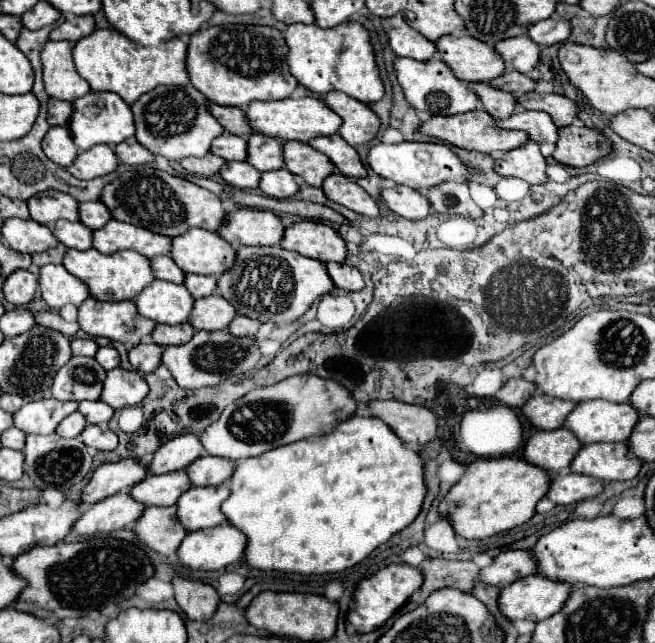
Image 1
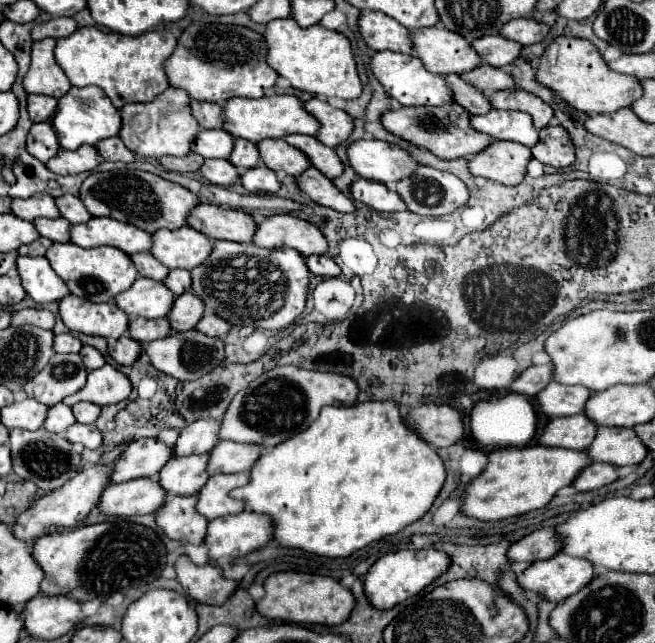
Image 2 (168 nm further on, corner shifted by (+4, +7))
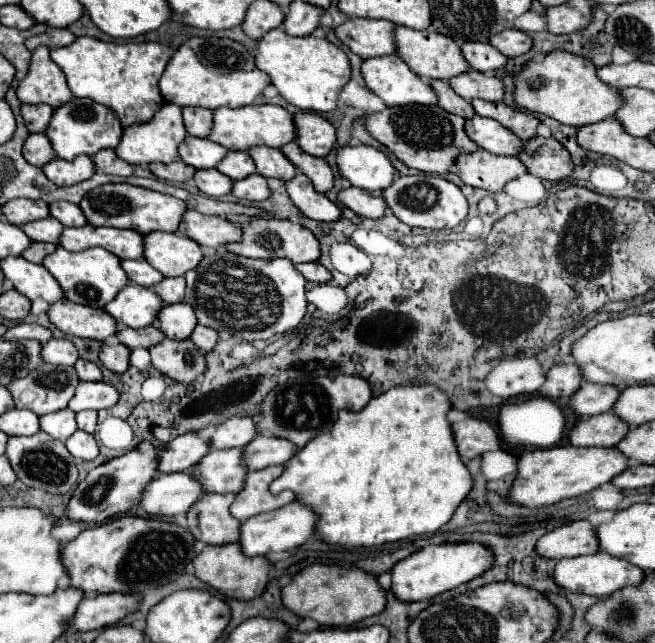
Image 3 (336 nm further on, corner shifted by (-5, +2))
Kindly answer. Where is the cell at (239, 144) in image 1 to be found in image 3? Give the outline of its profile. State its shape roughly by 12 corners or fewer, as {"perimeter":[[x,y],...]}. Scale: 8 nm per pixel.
{"perimeter":[[186,137],[178,157],[194,169],[216,167],[228,153],[208,139]]}

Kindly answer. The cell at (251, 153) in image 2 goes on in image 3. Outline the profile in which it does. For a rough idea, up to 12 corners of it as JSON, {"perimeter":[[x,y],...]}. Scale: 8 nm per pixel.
{"perimeter":[[228,151],[216,165],[232,181],[256,171],[246,151]]}

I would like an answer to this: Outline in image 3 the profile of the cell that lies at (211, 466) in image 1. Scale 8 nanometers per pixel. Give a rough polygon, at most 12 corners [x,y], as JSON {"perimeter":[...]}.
{"perimeter":[[272,435],[244,447],[250,471],[284,465],[296,447]]}

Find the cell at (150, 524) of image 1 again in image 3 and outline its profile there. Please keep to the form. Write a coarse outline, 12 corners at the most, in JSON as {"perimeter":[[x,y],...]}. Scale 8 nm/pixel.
{"perimeter":[[206,493],[188,511],[198,541],[240,541],[228,507],[236,493]]}

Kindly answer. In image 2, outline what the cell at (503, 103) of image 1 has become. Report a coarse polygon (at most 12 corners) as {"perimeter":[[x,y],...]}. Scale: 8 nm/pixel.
{"perimeter":[[447,74],[455,102],[471,114],[487,114],[487,94],[465,82],[459,74]]}

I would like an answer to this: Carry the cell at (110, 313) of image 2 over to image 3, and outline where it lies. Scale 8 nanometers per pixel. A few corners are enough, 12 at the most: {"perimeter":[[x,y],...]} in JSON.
{"perimeter":[[52,303],[48,319],[62,333],[104,341],[116,321],[96,307]]}

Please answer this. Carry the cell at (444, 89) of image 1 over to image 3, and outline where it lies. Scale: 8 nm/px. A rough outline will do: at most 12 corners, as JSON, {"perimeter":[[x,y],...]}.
{"perimeter":[[400,57],[364,59],[366,87],[386,105],[436,105]]}

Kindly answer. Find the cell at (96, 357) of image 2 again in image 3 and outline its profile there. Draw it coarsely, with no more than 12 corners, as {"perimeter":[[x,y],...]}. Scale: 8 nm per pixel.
{"perimeter":[[78,359],[76,369],[80,381],[100,381],[98,365]]}

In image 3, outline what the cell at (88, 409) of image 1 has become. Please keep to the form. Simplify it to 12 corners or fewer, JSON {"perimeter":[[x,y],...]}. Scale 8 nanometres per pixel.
{"perimeter":[[96,411],[76,413],[78,429],[96,431]]}

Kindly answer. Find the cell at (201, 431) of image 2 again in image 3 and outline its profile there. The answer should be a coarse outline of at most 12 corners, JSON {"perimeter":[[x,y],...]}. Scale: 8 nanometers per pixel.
{"perimeter":[[254,417],[224,421],[210,437],[212,447],[246,447],[254,437]]}

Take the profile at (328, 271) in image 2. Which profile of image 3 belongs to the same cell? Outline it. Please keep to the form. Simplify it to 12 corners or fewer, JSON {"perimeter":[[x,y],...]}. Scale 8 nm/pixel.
{"perimeter":[[298,263],[306,281],[328,283],[332,277],[320,263]]}

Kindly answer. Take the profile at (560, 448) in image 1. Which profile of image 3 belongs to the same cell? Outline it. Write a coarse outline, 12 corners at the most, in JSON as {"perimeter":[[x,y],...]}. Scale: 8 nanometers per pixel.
{"perimeter":[[614,413],[580,419],[576,447],[616,447],[630,425]]}

